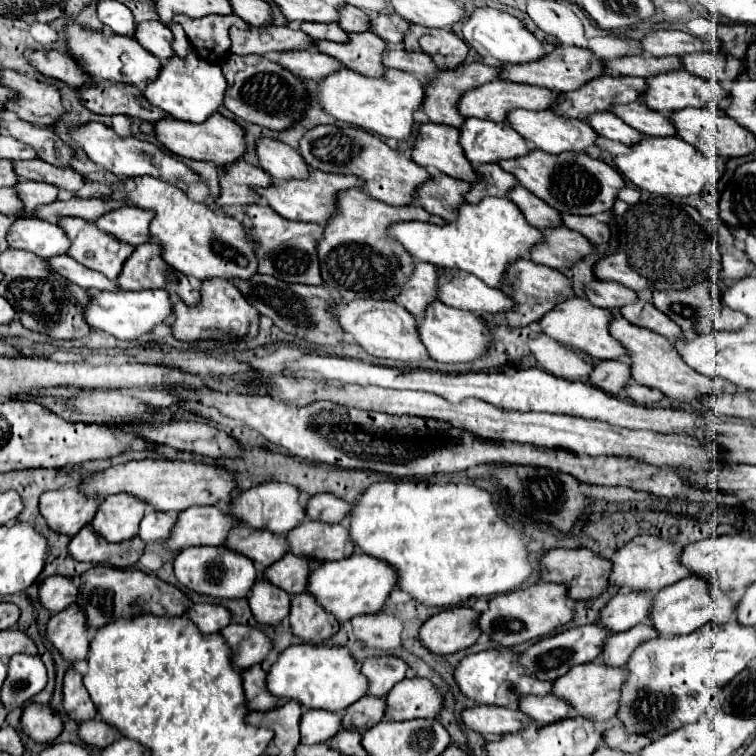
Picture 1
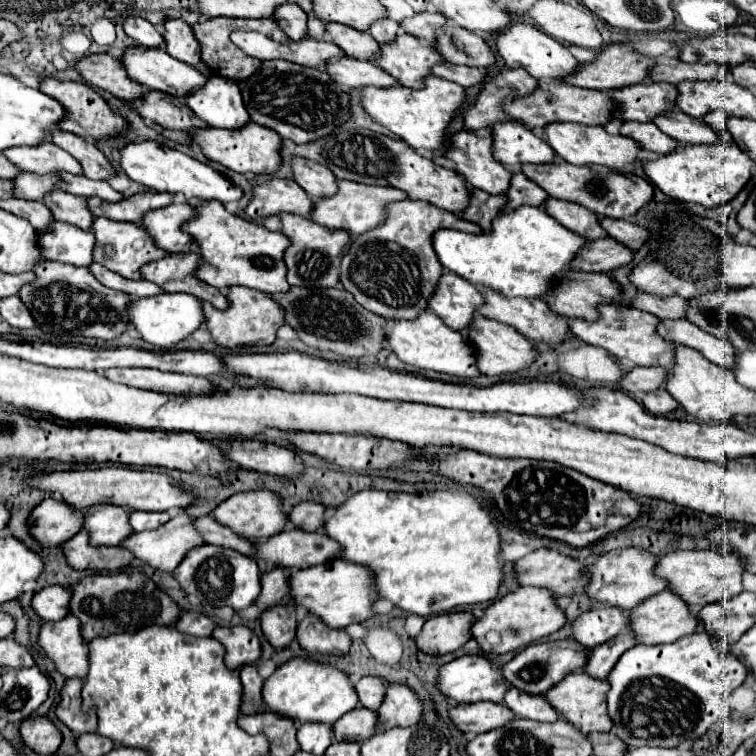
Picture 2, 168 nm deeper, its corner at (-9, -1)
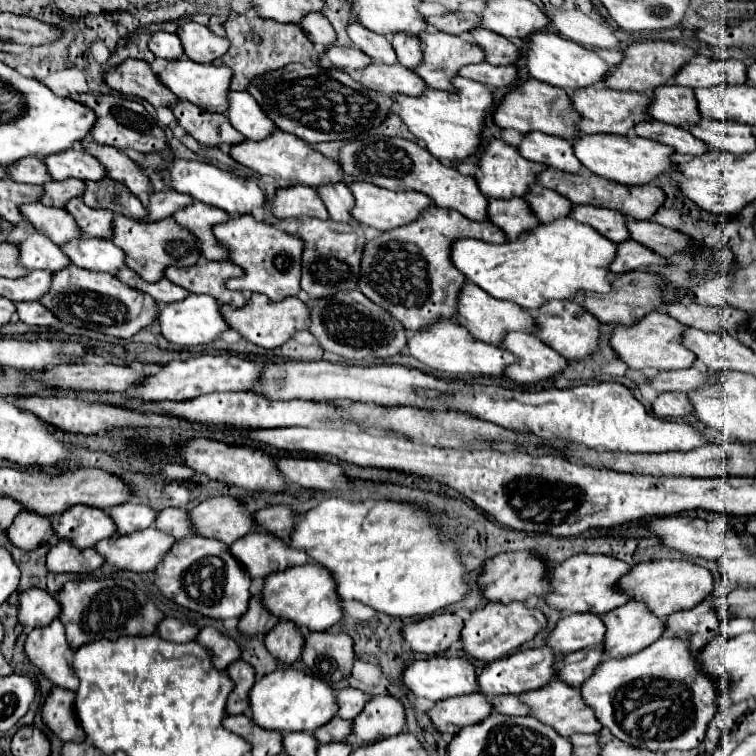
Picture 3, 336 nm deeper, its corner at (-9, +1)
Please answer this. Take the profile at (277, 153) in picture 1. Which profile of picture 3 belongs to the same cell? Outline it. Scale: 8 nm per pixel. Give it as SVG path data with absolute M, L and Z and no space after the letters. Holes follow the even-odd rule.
M337 181L331 185L319 185L315 189L317 189L319 197L323 199L331 219L335 219L335 221L349 221L351 219L349 209L353 205L353 197L351 197L351 191L347 189L347 185L343 185L343 181Z

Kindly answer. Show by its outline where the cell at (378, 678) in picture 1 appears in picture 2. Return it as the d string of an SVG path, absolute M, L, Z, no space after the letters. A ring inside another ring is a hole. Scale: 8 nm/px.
M363 677L363 679L355 681L355 691L359 693L361 707L369 707L371 711L377 711L385 697L387 683L381 681L379 677Z

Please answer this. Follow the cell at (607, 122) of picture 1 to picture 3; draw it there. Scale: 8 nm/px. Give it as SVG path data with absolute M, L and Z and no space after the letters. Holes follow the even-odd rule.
M647 119L647 121L641 121L633 127L633 131L639 135L639 137L647 137L647 139L653 139L657 143L663 143L663 145L669 145L675 149L675 153L689 153L689 155L701 155L707 151L705 143L701 143L699 139L695 139L687 129L683 127L677 127L677 125L667 125L667 123L659 123L655 119Z

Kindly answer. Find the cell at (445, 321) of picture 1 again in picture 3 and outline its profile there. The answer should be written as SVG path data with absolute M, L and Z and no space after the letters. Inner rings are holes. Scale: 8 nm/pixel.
M509 331L501 347L511 351L517 357L517 363L507 365L503 375L517 381L517 383L537 383L543 381L557 371L565 369L567 359L561 357L555 349L549 345L543 345L539 339L535 339L533 333L523 331Z

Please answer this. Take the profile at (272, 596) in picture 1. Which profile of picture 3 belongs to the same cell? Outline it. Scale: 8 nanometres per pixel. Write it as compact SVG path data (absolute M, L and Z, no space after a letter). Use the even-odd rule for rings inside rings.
M283 619L265 635L265 647L277 661L295 663L301 657L303 633L295 623Z

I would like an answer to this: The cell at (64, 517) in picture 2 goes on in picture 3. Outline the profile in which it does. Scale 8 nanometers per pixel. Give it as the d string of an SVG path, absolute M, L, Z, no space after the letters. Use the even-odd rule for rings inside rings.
M21 509L11 529L7 529L7 535L21 549L35 549L39 545L47 545L55 537L55 529L49 517L43 517L29 509Z

